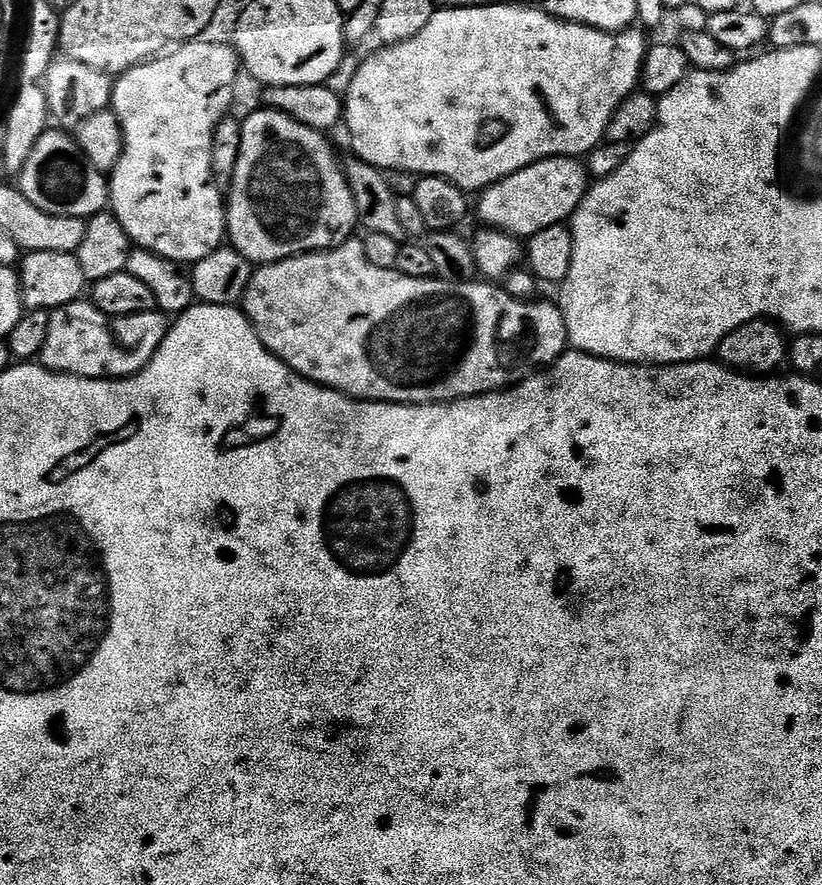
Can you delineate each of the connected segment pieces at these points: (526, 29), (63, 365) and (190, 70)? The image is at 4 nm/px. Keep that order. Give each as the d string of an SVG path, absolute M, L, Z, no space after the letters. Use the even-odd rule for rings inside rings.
M496 4L470 6L469 8L440 8L433 11L430 22L414 38L406 42L377 47L373 56L368 56L356 68L352 81L348 84L348 96L343 97L343 123L348 123L348 136L352 139L352 152L360 160L366 161L384 172L406 170L416 173L417 177L441 176L451 184L465 190L483 190L496 184L502 178L522 170L539 160L549 160L555 156L584 158L604 140L604 131L614 110L632 92L637 91L640 71L644 65L644 55L650 47L650 40L639 27L625 28L622 32L603 32L585 24L571 24L544 11L543 7L531 8L528 4Z
M84 298L61 308L53 308L51 313L50 330L46 333L46 346L42 346L40 351L39 363L51 372L63 372L66 376L81 376L87 380L119 380L141 372L154 358L158 346L162 346L170 327L169 317L159 310L107 316Z
M197 38L189 40L173 47L171 50L165 51L163 54L157 55L151 60L145 60L143 64L135 64L130 70L119 73L115 77L112 86L110 107L124 135L124 148L120 151L118 162L114 166L112 173L110 173L110 179L108 180L110 211L112 215L118 218L118 222L122 222L126 234L132 239L136 248L144 248L148 252L158 254L164 260L171 260L181 266L191 266L198 263L202 258L206 258L206 254L210 254L222 247L226 240L226 200L222 195L221 189L217 188L212 180L210 150L212 149L218 122L222 122L225 116L233 111L232 99L235 98L236 92L232 89L232 83L239 76L242 76L242 65L240 55L231 43L219 44L216 40L208 39Z

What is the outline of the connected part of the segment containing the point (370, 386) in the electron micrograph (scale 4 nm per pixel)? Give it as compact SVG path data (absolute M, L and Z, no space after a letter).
M349 238L336 248L330 248L323 252L306 252L302 256L291 256L285 260L279 260L273 264L261 264L253 271L250 282L244 291L244 299L242 301L242 311L252 324L252 328L258 334L261 340L270 352L273 352L277 358L288 365L298 376L303 376L306 380L311 380L313 384L319 384L321 388L330 388L334 392L343 392L344 395L352 397L354 400L378 400L381 402L391 402L393 404L442 404L450 400L462 400L466 396L481 396L487 392L498 392L509 386L515 385L517 382L525 379L526 374L533 370L543 369L545 366L552 364L555 360L559 360L569 347L568 335L566 334L566 322L562 318L559 307L555 303L547 304L546 301L536 298L533 300L515 300L510 293L504 291L503 287L494 285L492 282L480 282L484 284L476 284L475 279L458 281L458 280L441 280L439 278L406 278L406 274L396 271L395 268L383 268L382 266L374 266L370 262L370 258L366 258L366 250L364 249L363 239Z

